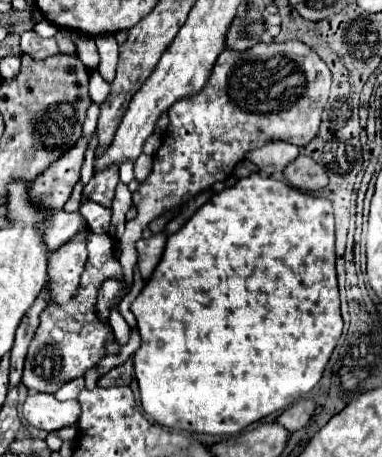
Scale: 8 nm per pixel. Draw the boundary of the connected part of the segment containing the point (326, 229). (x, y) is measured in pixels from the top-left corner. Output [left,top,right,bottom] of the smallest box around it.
[131,173,343,435]

